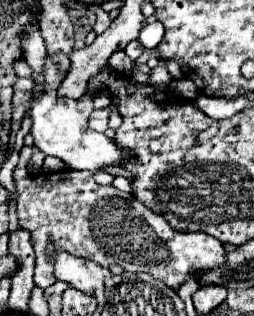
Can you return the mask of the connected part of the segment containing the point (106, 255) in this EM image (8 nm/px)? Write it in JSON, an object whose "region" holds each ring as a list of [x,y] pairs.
{"region":[[[62,170],[62,172],[40,172],[34,176],[24,176],[16,180],[18,190],[18,220],[20,226],[30,230],[32,245],[36,256],[33,280],[37,286],[52,285],[56,282],[52,264],[48,262],[44,248],[48,242],[56,246],[56,250],[64,250],[72,256],[82,256],[94,260],[102,268],[110,268],[114,264],[122,266],[126,272],[146,272],[152,274],[156,280],[172,286],[174,290],[188,282],[188,278],[198,274],[206,274],[216,266],[224,266],[226,248],[216,238],[204,232],[178,232],[174,230],[160,214],[148,210],[142,202],[138,202],[132,194],[120,192],[114,186],[100,186],[94,182],[92,174],[76,172],[76,170]]]}

